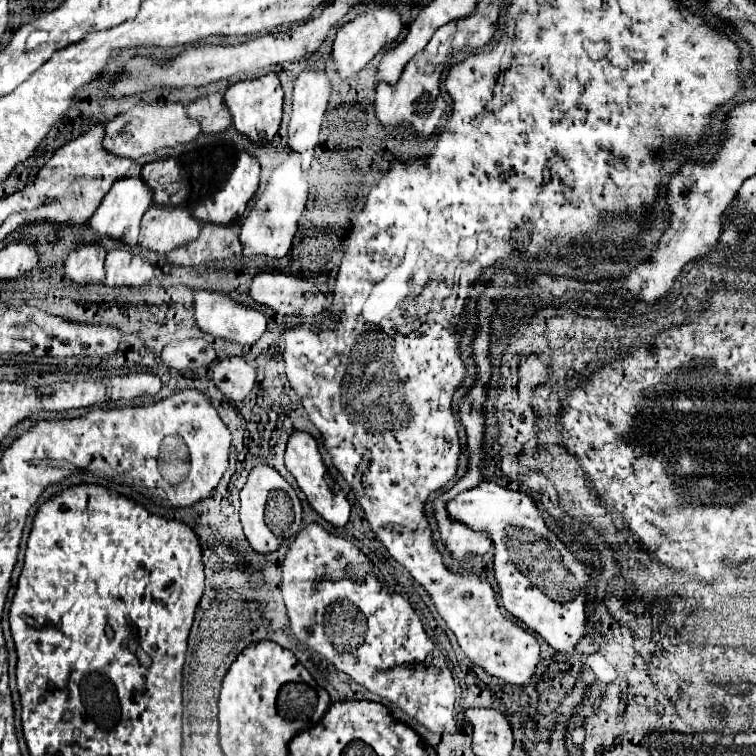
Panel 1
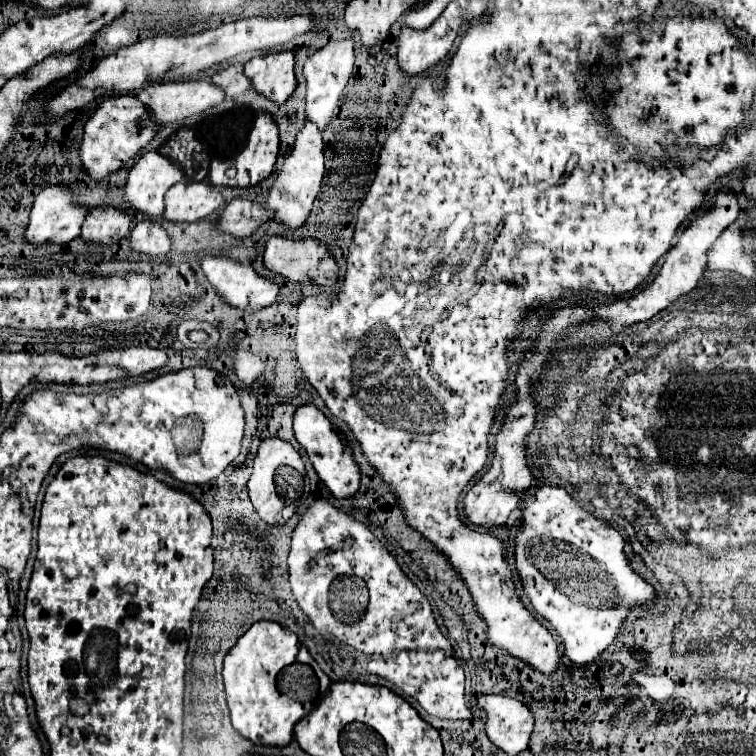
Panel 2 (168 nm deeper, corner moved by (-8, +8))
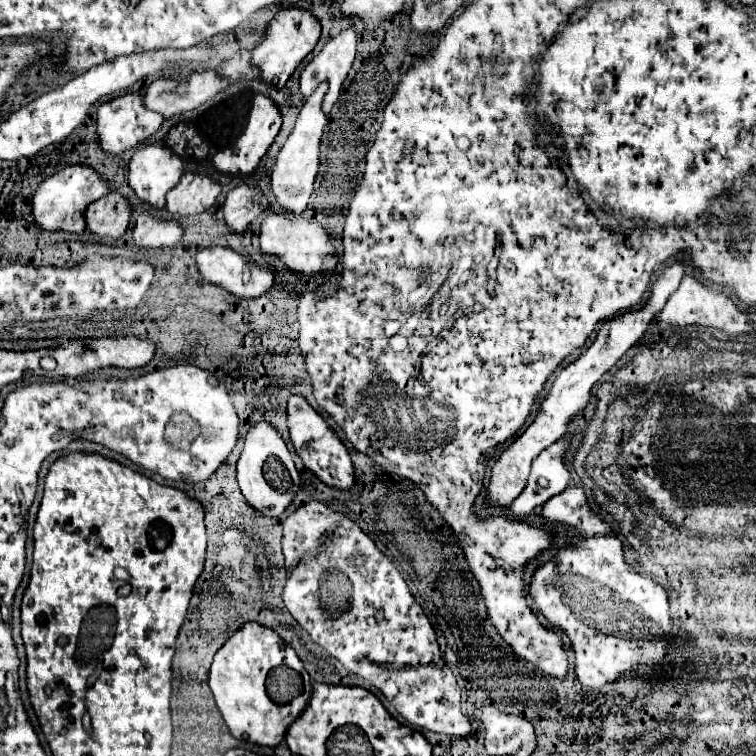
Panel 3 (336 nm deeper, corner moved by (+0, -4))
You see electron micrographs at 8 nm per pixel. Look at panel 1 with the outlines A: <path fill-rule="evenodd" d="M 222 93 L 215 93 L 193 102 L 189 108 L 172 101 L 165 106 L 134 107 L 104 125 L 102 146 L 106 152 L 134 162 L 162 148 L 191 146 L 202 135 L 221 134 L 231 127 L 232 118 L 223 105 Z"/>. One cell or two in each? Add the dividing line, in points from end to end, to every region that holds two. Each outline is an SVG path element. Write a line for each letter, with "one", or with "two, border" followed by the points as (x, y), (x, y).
A: two, border (187, 109), (186, 113), (199, 125), (201, 133)

